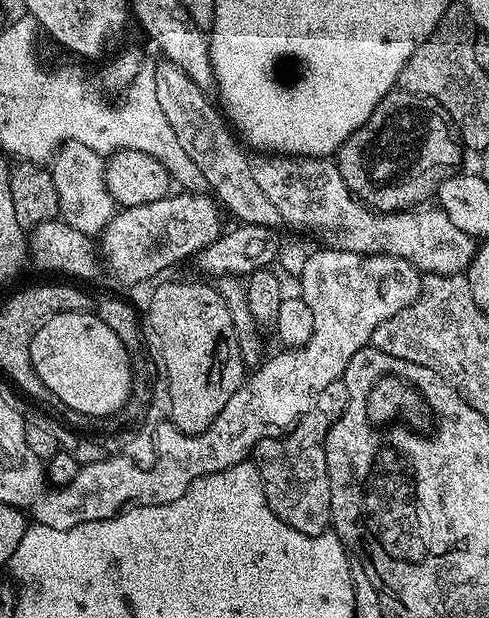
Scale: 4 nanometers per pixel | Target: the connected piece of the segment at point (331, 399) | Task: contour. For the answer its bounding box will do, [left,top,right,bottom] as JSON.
[251,381,349,536]

